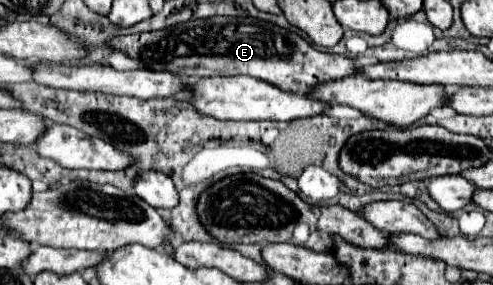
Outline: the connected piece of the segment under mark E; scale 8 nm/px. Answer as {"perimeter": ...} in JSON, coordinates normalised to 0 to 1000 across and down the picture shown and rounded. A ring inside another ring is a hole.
{"perimeter":[[[424,60],[424,67],[396,67],[383,81],[367,81],[351,102],[331,109],[302,109],[302,116],[274,116],[258,130],[237,130],[225,144],[225,158],[262,200],[290,214],[294,235],[318,242],[318,249],[347,249],[375,277],[396,270],[436,270],[436,263],[509,263],[517,277],[546,284],[578,319],[611,319],[627,326],[647,291],[696,277],[708,263],[724,263],[724,235],[716,207],[700,193],[671,193],[643,179],[602,102],[574,102],[554,81],[513,67],[513,60]]]}

